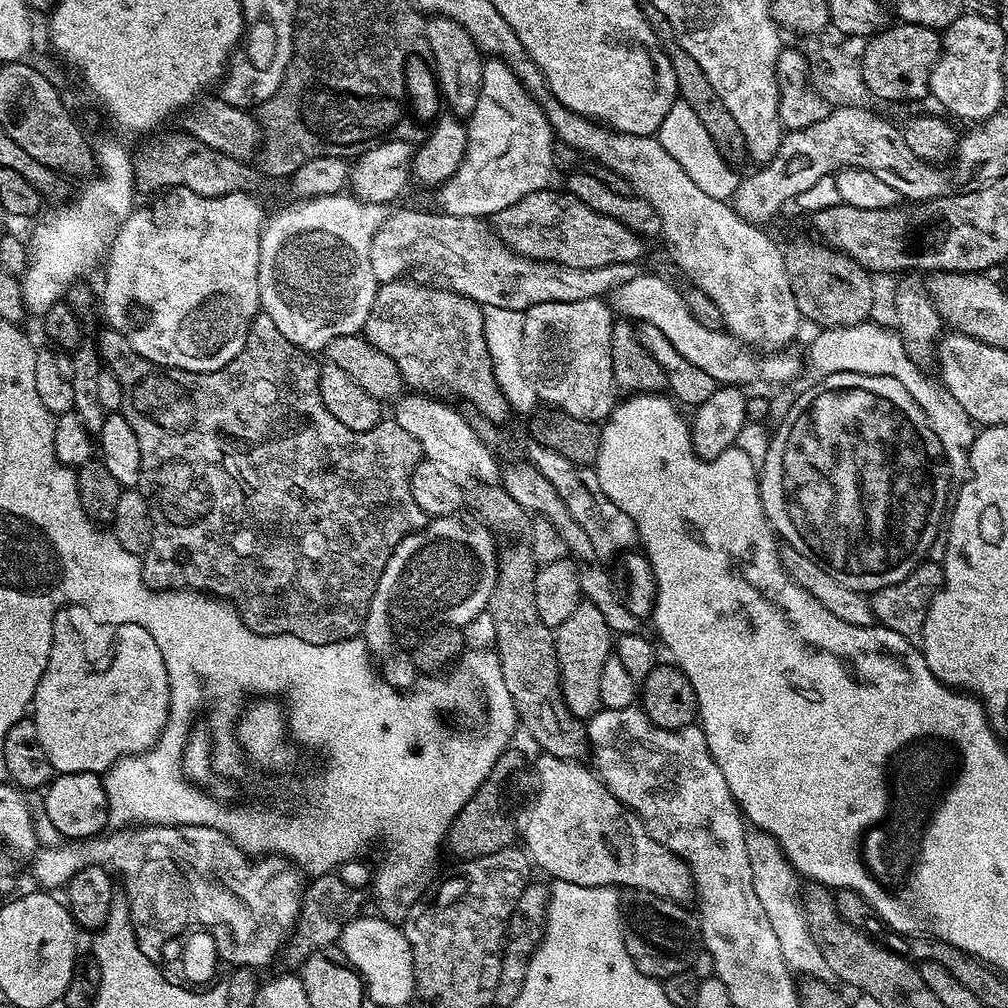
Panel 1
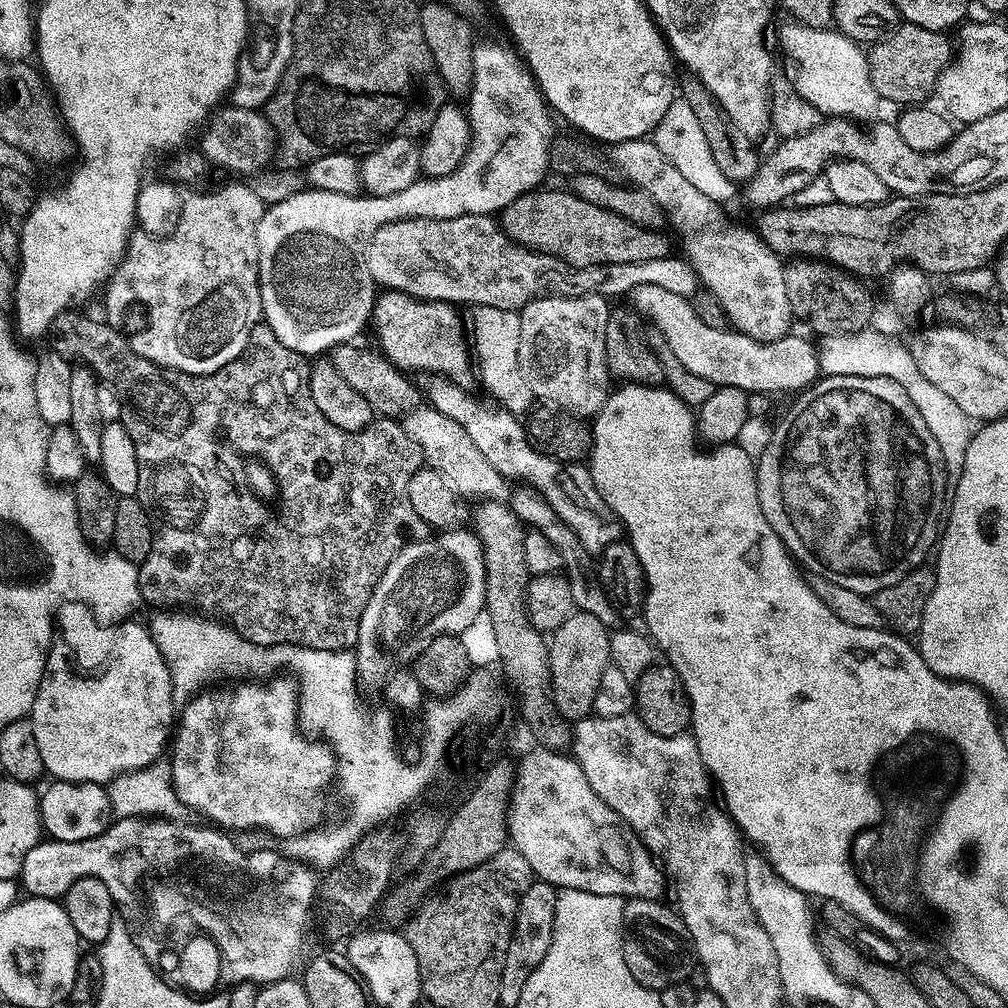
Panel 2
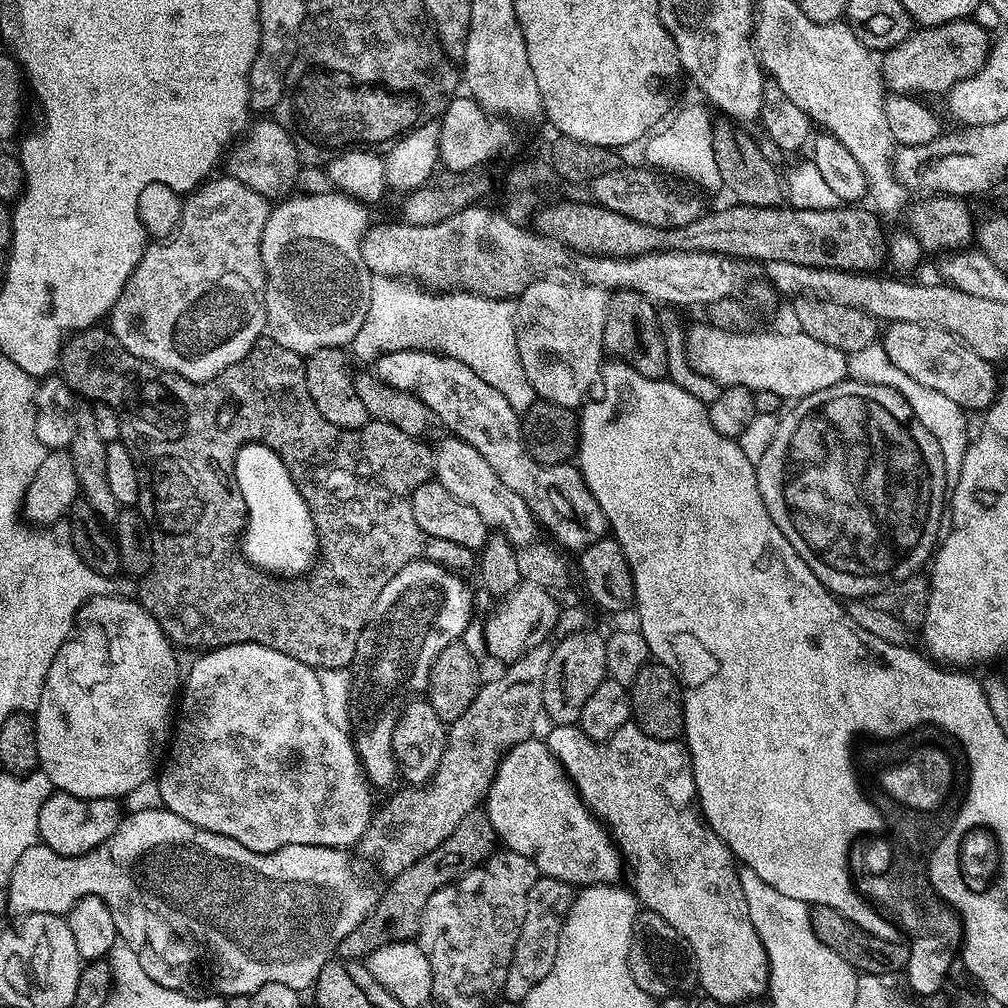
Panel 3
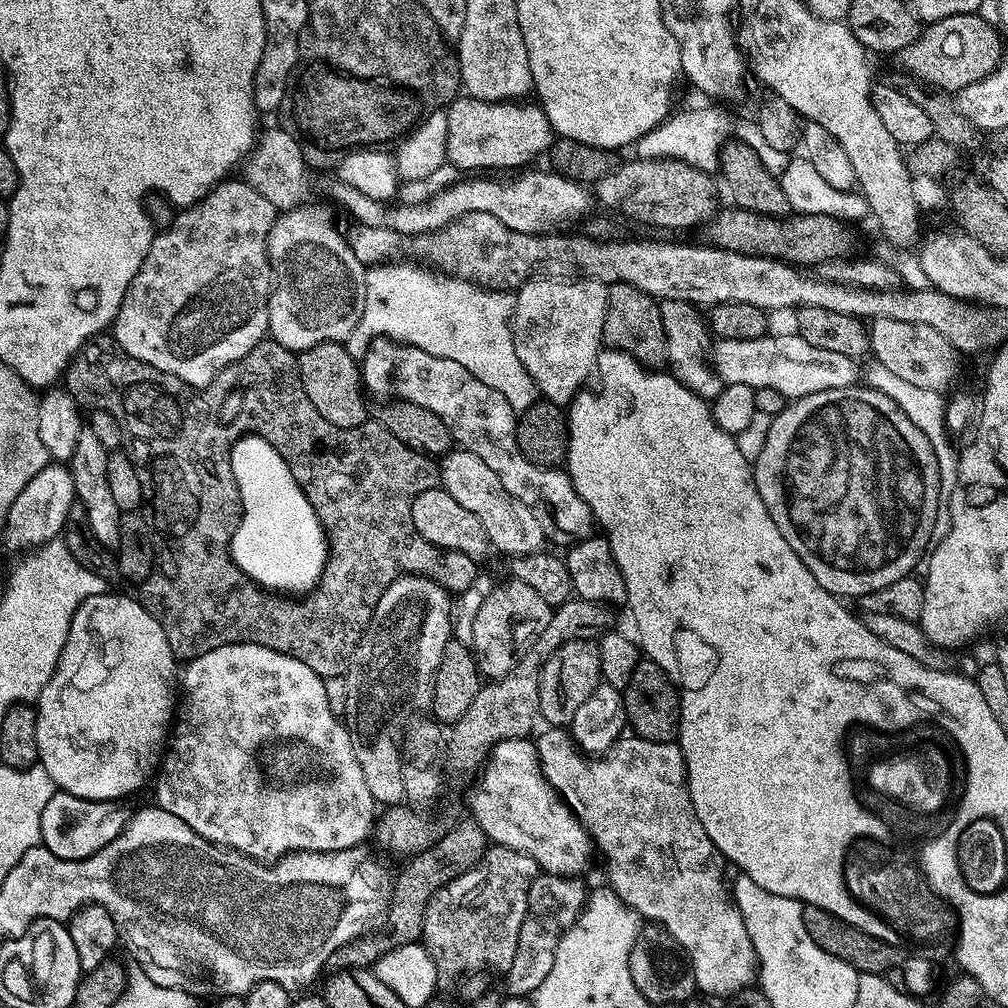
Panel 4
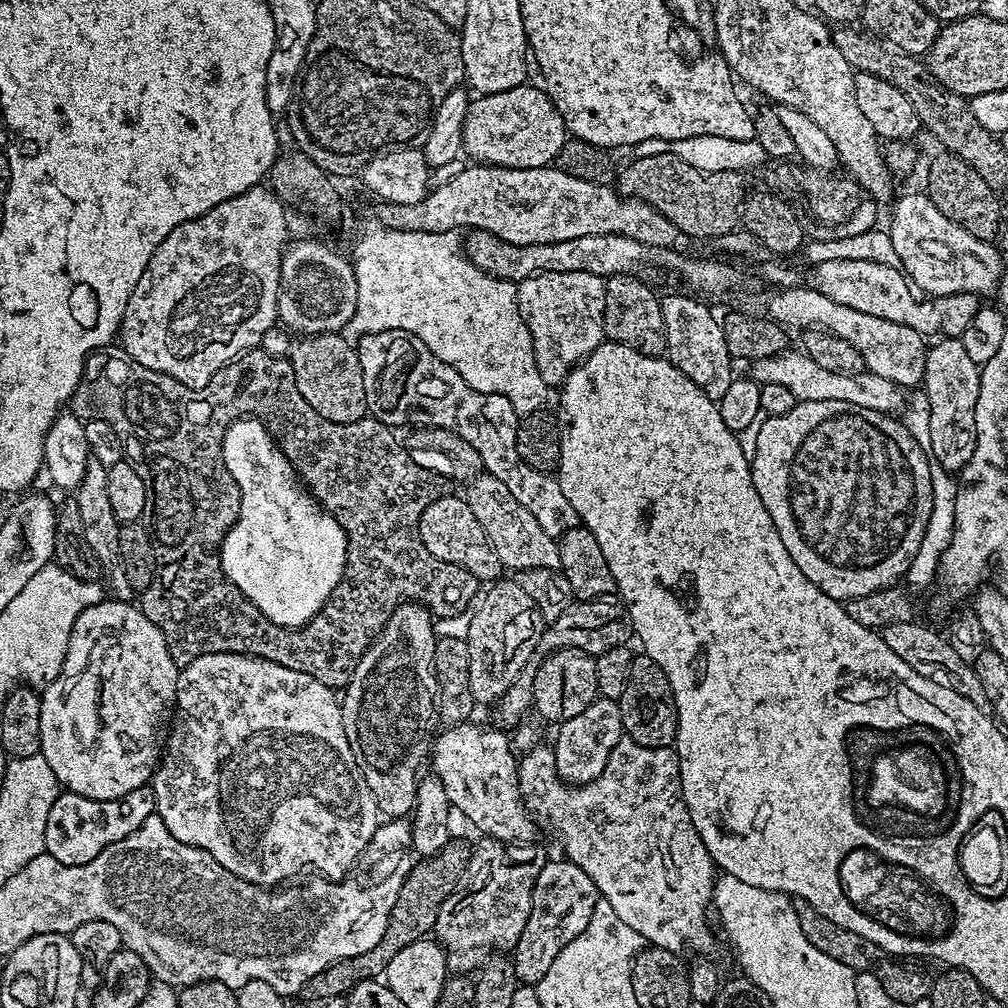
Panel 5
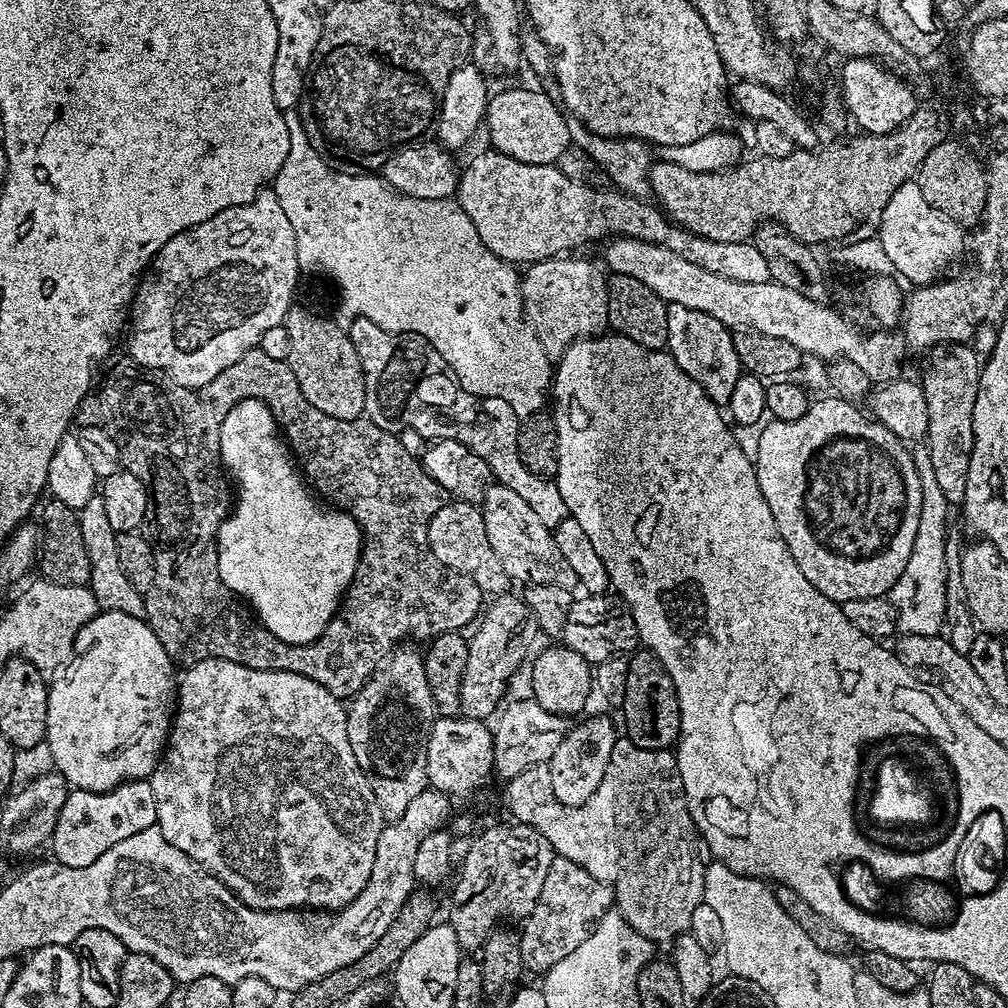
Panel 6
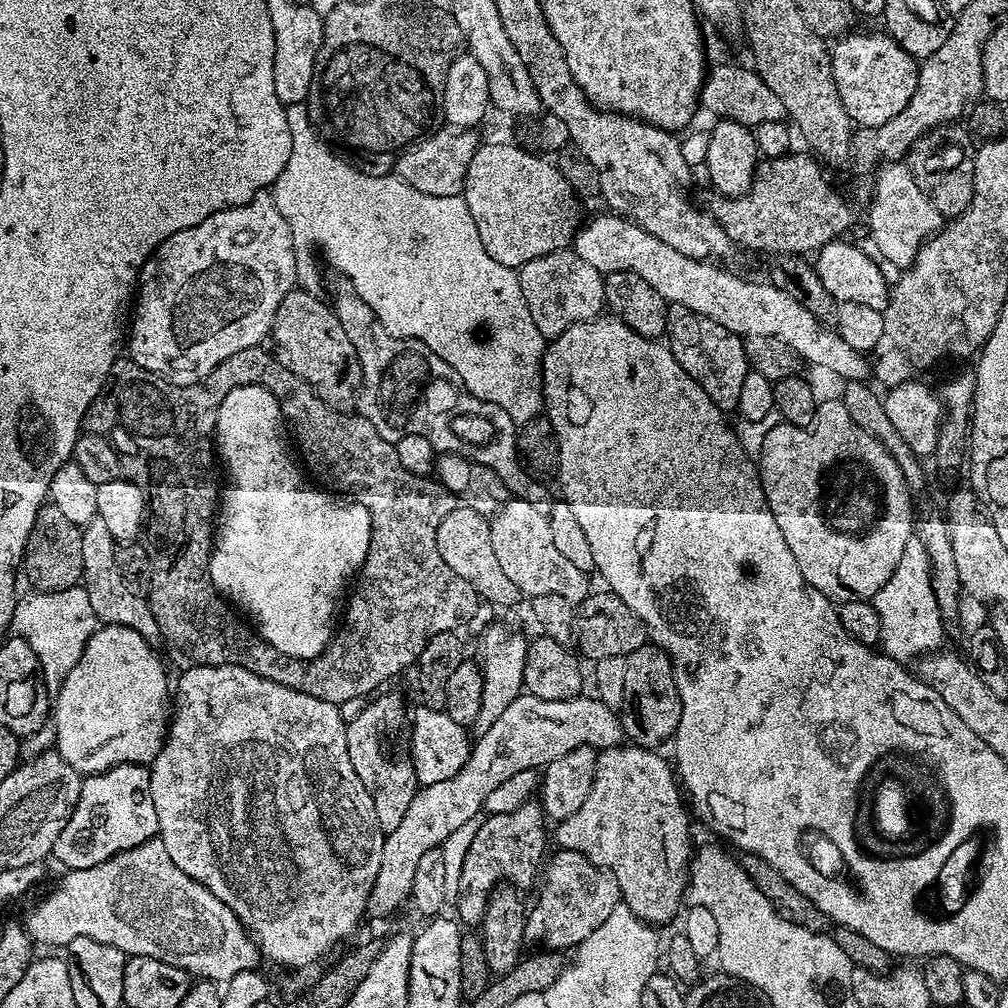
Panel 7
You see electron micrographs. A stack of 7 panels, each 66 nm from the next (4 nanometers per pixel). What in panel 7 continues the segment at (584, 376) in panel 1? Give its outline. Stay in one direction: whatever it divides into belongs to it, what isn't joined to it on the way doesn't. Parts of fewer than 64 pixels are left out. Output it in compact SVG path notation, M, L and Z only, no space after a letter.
M574 250L548 253L540 258L534 258L518 269L518 275L522 286L522 298L526 298L526 306L530 306L530 318L534 318L534 326L538 326L538 330L546 338L558 337L570 330L570 326L594 320L605 311L604 276L598 270L594 270L590 262L578 258Z

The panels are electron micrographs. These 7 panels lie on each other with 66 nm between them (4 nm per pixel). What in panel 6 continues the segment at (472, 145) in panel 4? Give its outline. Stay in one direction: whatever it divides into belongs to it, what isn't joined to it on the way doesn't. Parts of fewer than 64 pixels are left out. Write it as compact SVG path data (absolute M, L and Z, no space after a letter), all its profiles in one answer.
M510 88L498 94L493 93L489 97L484 123L486 132L488 128L489 145L498 152L526 164L555 165L563 150L571 147L572 140L570 138L569 119L559 103L554 98L553 100L546 93L530 88Z

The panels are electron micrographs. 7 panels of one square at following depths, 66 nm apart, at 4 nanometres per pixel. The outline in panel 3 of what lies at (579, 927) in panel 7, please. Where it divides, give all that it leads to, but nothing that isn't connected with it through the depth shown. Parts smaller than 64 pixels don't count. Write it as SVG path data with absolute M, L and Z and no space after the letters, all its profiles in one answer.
M537 875L534 886L526 894L526 914L518 930L518 942L514 946L514 954L510 958L510 970L506 970L506 982L502 993L503 999L524 1001L550 974L550 966L554 966L554 958L558 954L560 931L564 925L564 917L572 907L574 899L573 885L562 882L558 878Z

